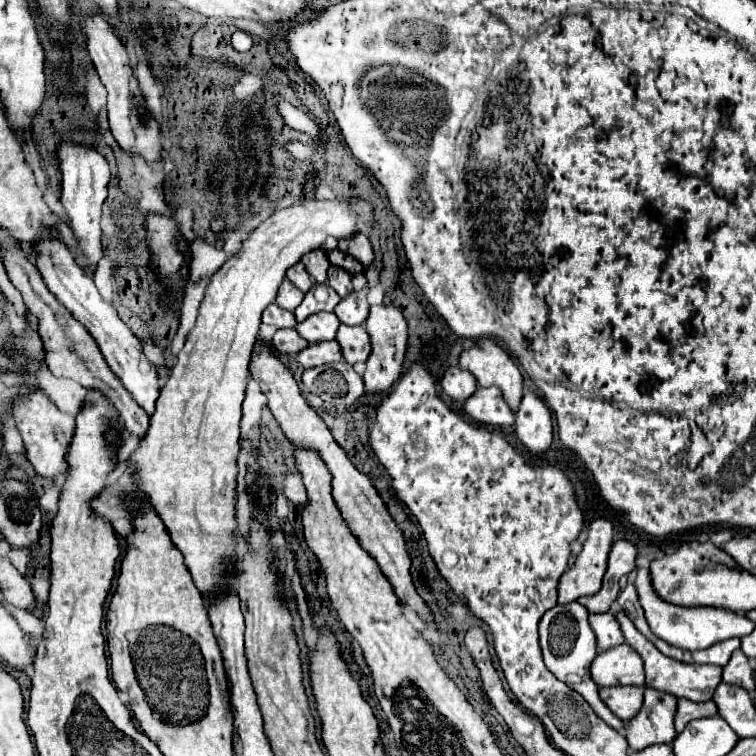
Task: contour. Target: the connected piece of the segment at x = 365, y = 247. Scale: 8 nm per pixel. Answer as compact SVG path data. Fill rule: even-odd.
M363 233L357 235L357 239L343 239L339 243L339 249L349 253L351 257L355 257L365 269L373 263L373 249L371 249L369 239Z

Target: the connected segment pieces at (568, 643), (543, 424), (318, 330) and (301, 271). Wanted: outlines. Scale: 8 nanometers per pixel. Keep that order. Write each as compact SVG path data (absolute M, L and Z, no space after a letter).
M577 601L567 603L567 605L555 605L553 609L549 609L541 623L539 623L539 637L541 637L541 649L543 649L543 659L547 669L563 683L567 683L571 689L575 689L577 693L583 695L583 699L591 705L591 709L613 729L623 731L623 721L619 721L619 717L615 717L609 707L599 699L599 687L593 683L589 667L597 655L597 643L595 643L595 635L593 629L587 621L589 611L585 611L585 607Z
M525 391L523 395L521 407L517 411L515 433L531 453L545 451L553 441L551 411L533 391Z
M315 313L309 315L309 319L305 319L303 323L297 323L295 329L309 343L319 343L319 341L335 339L337 327L339 327L339 319L335 313Z
M297 263L297 267L291 267L291 269L287 271L287 279L289 279L295 287L299 287L303 293L307 293L309 287L313 285L313 281L311 281L309 273L305 271L303 263Z

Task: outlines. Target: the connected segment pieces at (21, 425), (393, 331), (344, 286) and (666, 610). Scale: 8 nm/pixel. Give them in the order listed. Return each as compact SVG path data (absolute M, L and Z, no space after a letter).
M37 389L29 395L23 395L23 397L15 397L13 417L15 417L17 429L23 437L27 459L31 461L35 471L47 479L53 479L59 473L67 473L69 465L65 463L65 453L67 453L67 447L73 437L75 419L71 415L59 411L59 407L41 389Z
M373 305L365 321L365 329L371 337L371 347L373 347L365 363L367 365L365 373L363 373L365 389L367 391L385 391L399 379L401 369L403 369L403 357L405 357L405 347L407 347L407 323L399 307Z
M329 267L329 277L327 283L337 291L339 297L347 297L353 291L351 285L351 275L347 271L341 271L339 267Z
M639 569L637 571L637 595L641 601L641 607L645 611L647 623L651 627L651 631L661 637L663 641L667 641L669 645L687 649L687 651L697 651L697 649L707 649L715 643L733 639L733 637L745 637L755 629L755 623L749 621L745 615L727 611L727 609L719 609L719 607L673 607L673 603L665 603L661 599L655 597L655 591L651 587L651 579L647 569Z

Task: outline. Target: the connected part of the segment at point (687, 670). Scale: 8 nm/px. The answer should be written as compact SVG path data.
M617 613L617 621L621 625L621 631L625 635L625 641L641 655L645 669L647 669L647 679L645 679L645 687L653 687L657 691L665 691L671 693L677 699L689 699L689 701L709 701L713 697L715 687L721 683L721 667L713 667L713 665L695 665L695 663L681 663L675 661L667 655L663 655L647 637L643 637L637 627L629 621L629 617L625 613Z

